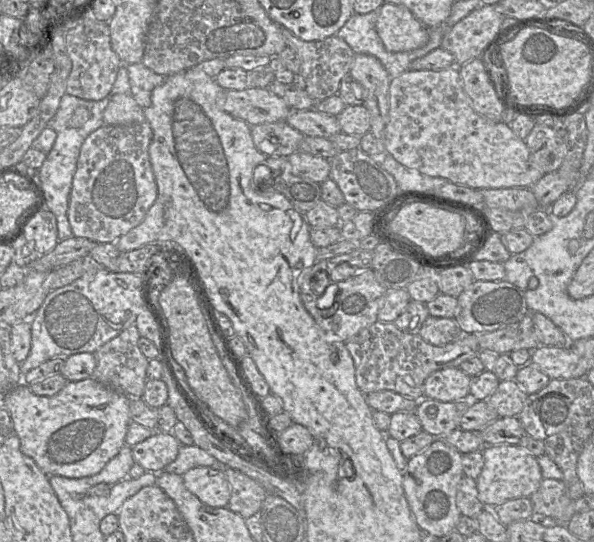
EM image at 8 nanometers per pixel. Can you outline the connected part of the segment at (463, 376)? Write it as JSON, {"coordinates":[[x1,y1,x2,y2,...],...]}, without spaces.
{"coordinates":[[459,367,437,370,431,373,424,382,424,398,442,402,469,399,471,379,472,377]]}

